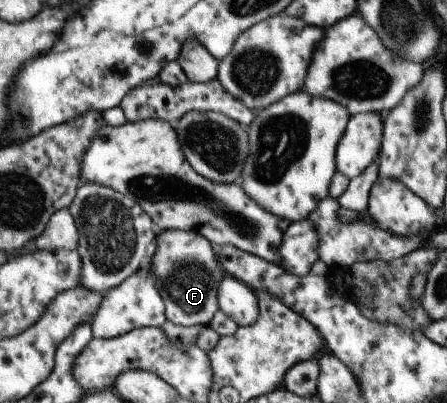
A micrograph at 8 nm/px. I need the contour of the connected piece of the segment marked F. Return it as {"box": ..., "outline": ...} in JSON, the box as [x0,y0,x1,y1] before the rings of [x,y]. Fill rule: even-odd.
{"box":[148,229,226,327],"outline":[[[164,229],[158,236],[149,250],[148,255],[149,270],[155,277],[155,286],[159,298],[165,308],[166,321],[181,327],[191,327],[194,325],[207,325],[212,315],[217,311],[217,288],[219,282],[226,276],[220,261],[217,259],[215,246],[209,243],[199,234],[182,230]]]}

